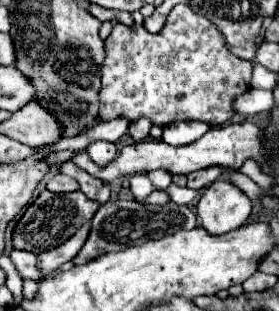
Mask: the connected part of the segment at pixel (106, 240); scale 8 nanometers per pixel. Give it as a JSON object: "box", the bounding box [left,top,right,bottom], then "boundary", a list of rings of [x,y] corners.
{"box":[73,200,197,264],"boundary":[[[109,200],[105,202],[97,214],[93,216],[91,232],[85,242],[85,246],[79,250],[79,254],[73,258],[73,264],[85,264],[91,262],[93,258],[107,254],[107,252],[119,252],[131,246],[145,244],[149,240],[157,240],[169,234],[175,234],[179,230],[191,230],[197,226],[195,214],[187,206],[179,206],[175,202],[163,204],[163,206],[153,206],[153,204],[141,204],[137,200]]]}

